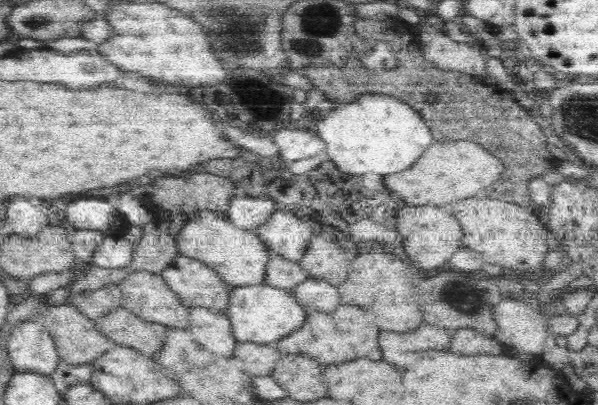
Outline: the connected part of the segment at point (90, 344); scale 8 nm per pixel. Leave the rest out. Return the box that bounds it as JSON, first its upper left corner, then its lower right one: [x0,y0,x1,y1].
[42,302,117,365]

